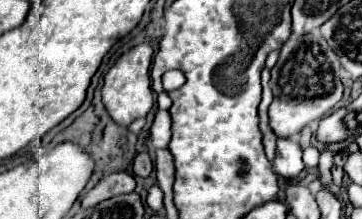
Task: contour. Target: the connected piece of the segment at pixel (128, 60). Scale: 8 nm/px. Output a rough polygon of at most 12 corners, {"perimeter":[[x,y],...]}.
{"perimeter":[[147,43],[105,75],[103,105],[121,127],[155,103]]}

